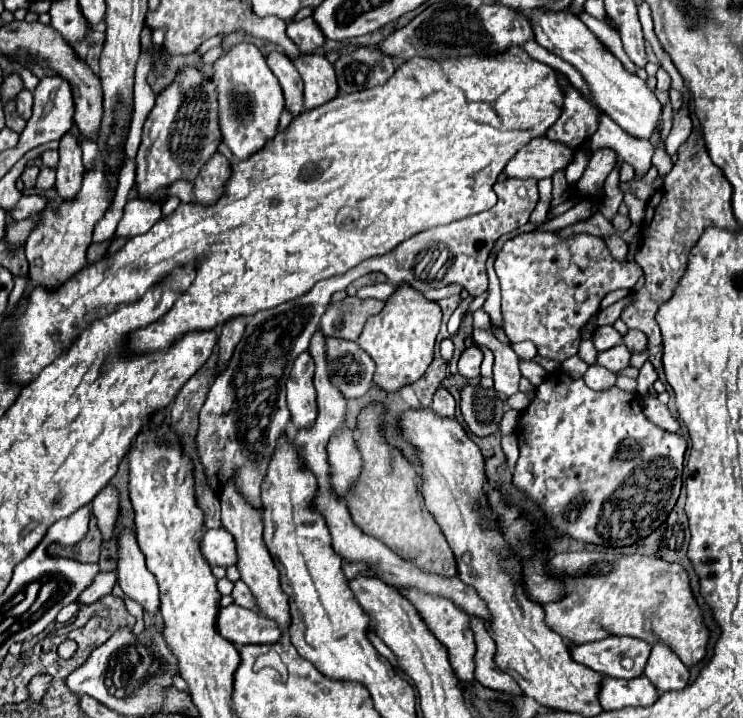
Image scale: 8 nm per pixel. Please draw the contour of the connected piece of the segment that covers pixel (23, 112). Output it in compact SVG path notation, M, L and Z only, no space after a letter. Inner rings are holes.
M23 88L23 90L17 94L15 104L17 104L17 114L19 114L21 118L29 120L29 116L31 116L31 106L33 106L33 94Z

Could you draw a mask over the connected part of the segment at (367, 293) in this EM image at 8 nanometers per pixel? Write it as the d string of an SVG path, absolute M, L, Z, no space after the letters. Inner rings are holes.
M373 284L373 286L365 286L361 290L357 290L359 298L379 298L379 300L387 300L391 294L395 292L393 284Z

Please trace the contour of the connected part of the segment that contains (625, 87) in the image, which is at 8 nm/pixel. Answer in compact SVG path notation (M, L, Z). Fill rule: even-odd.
M539 8L531 10L527 16L533 22L535 42L581 72L583 80L589 84L595 106L611 116L631 136L649 140L651 132L659 124L661 104L655 94L645 86L645 82L639 76L631 74L577 16L565 12L543 12Z

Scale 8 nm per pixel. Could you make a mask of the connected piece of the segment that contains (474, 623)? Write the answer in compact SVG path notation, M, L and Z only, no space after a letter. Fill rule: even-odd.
M471 616L471 630L473 630L473 636L475 636L475 646L477 646L477 652L475 652L475 678L487 688L503 690L503 692L509 692L509 694L521 694L521 688L517 686L517 682L493 664L495 642L487 634L485 622L481 618Z

